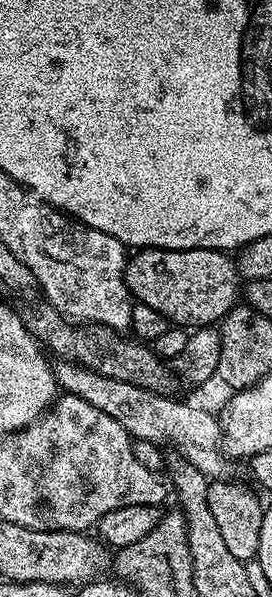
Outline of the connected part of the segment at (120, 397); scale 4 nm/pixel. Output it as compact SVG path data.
M65 359L54 365L54 376L58 378L59 390L84 399L84 403L92 403L92 407L104 411L104 415L116 419L135 442L150 441L158 445L166 443L165 446L182 453L206 478L222 479L227 476L228 457L224 452L222 426L215 414L213 417L208 410L201 409L198 405L177 401L177 396L154 393L139 385L105 377Z

